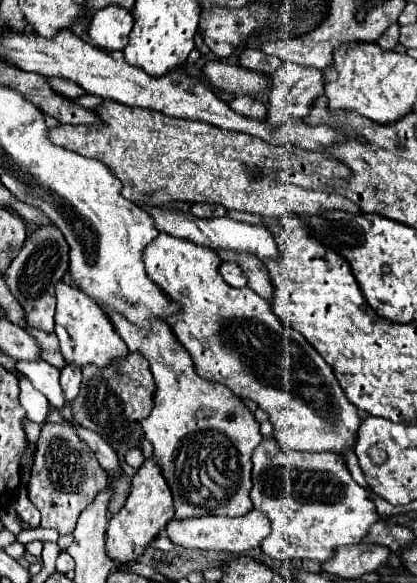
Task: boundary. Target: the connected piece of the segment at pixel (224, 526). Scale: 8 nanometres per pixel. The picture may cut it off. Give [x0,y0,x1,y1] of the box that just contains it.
[165,510,271,554]

